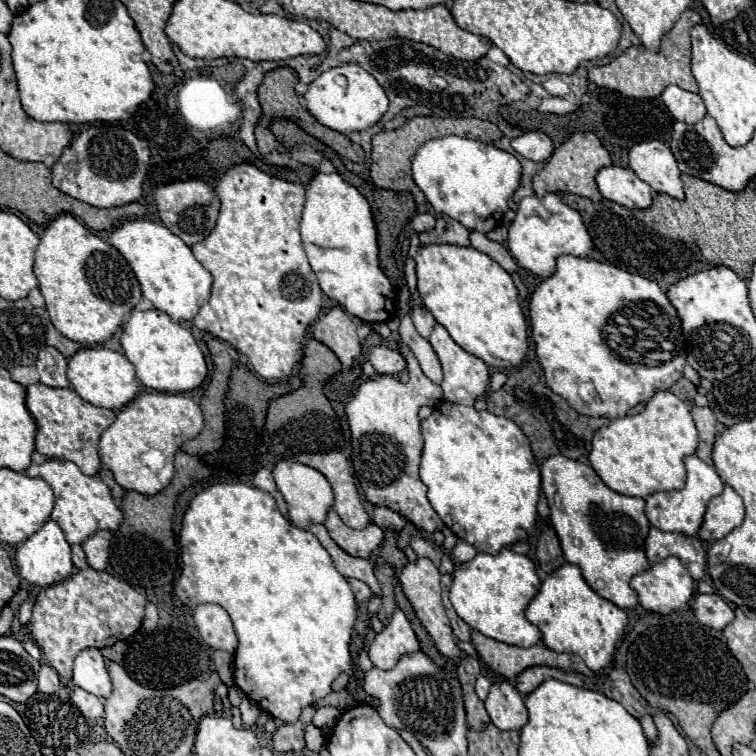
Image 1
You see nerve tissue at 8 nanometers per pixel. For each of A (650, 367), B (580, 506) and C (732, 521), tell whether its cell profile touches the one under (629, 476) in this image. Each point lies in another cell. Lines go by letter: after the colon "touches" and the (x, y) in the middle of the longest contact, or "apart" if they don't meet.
A: touches (653, 394)
B: touches (607, 485)
C: apart

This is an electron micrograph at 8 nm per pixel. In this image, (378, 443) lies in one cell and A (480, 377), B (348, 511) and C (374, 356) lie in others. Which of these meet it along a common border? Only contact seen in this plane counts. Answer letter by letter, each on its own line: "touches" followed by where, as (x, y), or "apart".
A: touches (441, 391)
B: touches (351, 468)
C: touches (403, 356)

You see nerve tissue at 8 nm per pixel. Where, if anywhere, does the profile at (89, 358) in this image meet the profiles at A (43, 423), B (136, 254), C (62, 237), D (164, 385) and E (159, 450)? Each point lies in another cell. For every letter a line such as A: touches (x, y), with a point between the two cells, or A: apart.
A: touches (89, 401)
B: apart
C: touches (93, 345)
D: touches (134, 369)
E: touches (130, 401)

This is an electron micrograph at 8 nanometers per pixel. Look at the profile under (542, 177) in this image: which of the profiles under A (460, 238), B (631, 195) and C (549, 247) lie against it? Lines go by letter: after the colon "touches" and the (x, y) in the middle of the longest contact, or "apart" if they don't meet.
A: apart
B: touches (596, 183)
C: touches (546, 193)

